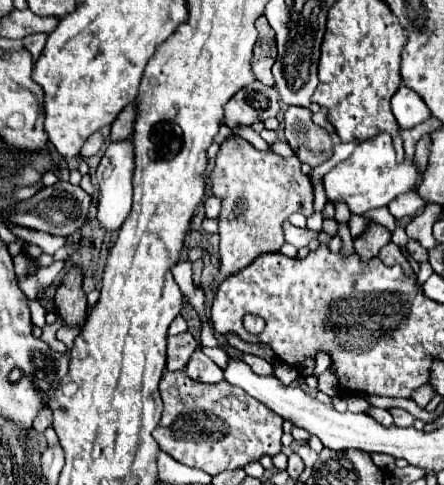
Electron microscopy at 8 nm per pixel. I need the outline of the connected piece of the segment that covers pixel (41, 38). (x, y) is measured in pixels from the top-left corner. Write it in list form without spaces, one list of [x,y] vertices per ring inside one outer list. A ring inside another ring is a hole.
[[[33,33],[23,39],[23,45],[33,55],[33,59],[37,59],[45,47],[45,41],[47,41],[47,33]]]

